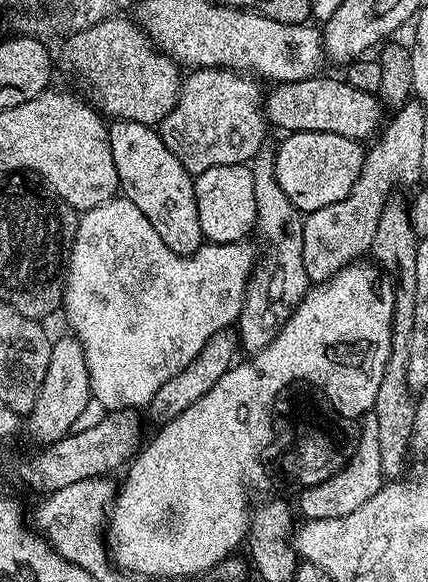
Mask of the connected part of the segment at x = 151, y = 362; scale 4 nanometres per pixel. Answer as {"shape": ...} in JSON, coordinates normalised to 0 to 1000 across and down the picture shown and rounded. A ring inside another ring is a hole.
{"shape":[[[287,340],[250,344],[248,349],[220,354],[208,364],[194,366],[178,388],[178,407],[159,452],[159,476],[150,479],[145,538],[150,536],[161,560],[168,562],[161,564],[166,576],[178,579],[201,608],[201,629],[210,636],[215,684],[238,691],[238,698],[250,701],[252,708],[283,708],[290,701],[327,704],[343,698],[360,684],[360,677],[369,677],[376,663],[397,656],[397,649],[407,649],[435,629],[444,629],[444,622],[453,622],[453,615],[463,615],[472,595],[481,595],[481,588],[491,588],[491,581],[500,581],[500,574],[540,565],[558,552],[561,534],[570,524],[570,507],[579,497],[579,481],[589,474],[600,445],[600,428],[589,428],[570,412],[535,419],[479,416],[467,421],[460,433],[442,440],[407,436],[407,430],[397,430],[397,423],[388,423],[388,416],[379,416],[379,409],[369,409],[360,388],[350,388],[350,381],[341,381],[341,368],[332,368],[332,361],[322,361],[322,354],[313,354],[313,347]]]}

